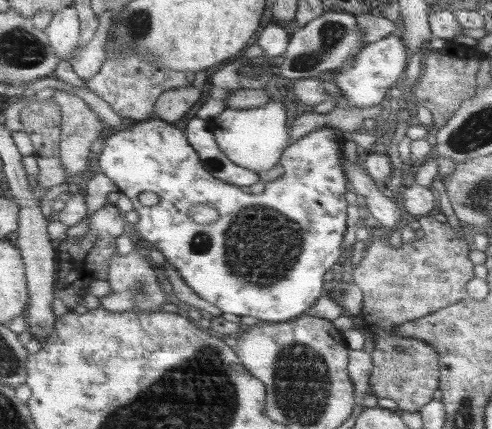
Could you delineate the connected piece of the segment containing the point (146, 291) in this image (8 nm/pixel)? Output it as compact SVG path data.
M134 250L125 256L121 256L118 252L111 256L107 282L111 287L111 293L100 298L100 307L113 313L121 314L121 312L129 312L129 310L139 310L139 312L149 314L149 312L161 312L161 308L167 304L167 296L157 282L155 270L139 252Z

